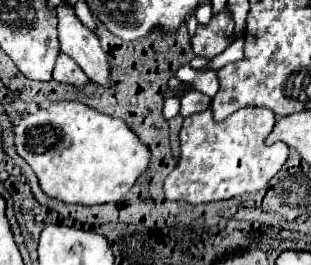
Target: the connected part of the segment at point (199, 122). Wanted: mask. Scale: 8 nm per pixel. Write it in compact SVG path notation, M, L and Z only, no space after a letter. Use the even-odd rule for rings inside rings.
M241 108L223 122L215 122L211 110L191 114L181 128L181 158L175 170L165 178L165 196L189 204L227 200L245 192L261 190L287 160L285 142L265 144L275 126L275 114L265 108Z

